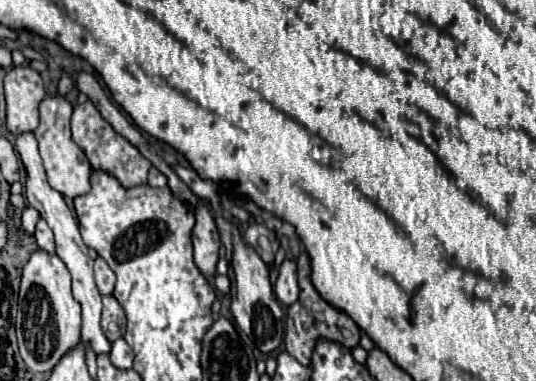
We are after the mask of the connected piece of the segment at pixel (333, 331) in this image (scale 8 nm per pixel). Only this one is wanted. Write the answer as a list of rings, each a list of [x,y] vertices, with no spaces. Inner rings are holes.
[[[301,253],[299,259],[297,259],[297,273],[299,273],[299,289],[301,289],[301,295],[299,299],[289,307],[287,311],[287,327],[285,327],[285,347],[287,351],[301,363],[301,365],[309,365],[311,363],[311,353],[313,353],[313,347],[321,337],[325,339],[333,339],[349,349],[353,349],[355,345],[359,345],[359,337],[361,337],[361,329],[357,327],[357,323],[341,309],[335,309],[333,305],[329,305],[319,293],[317,289],[313,287],[311,283],[311,267],[309,267],[309,257],[307,253]]]

